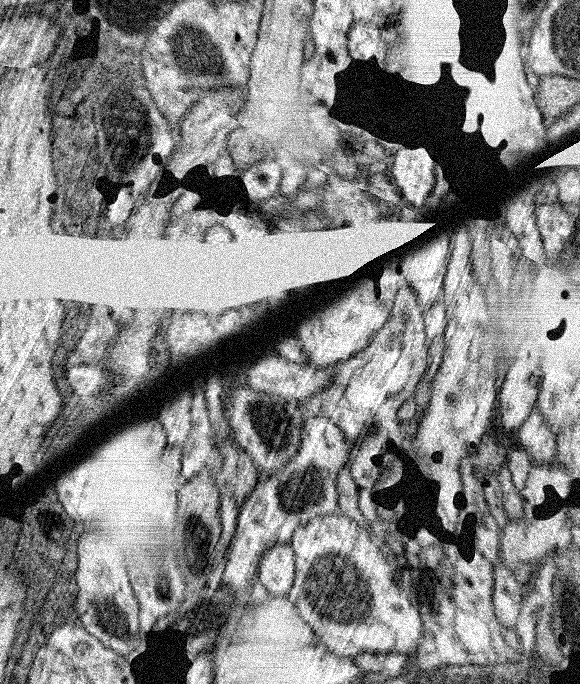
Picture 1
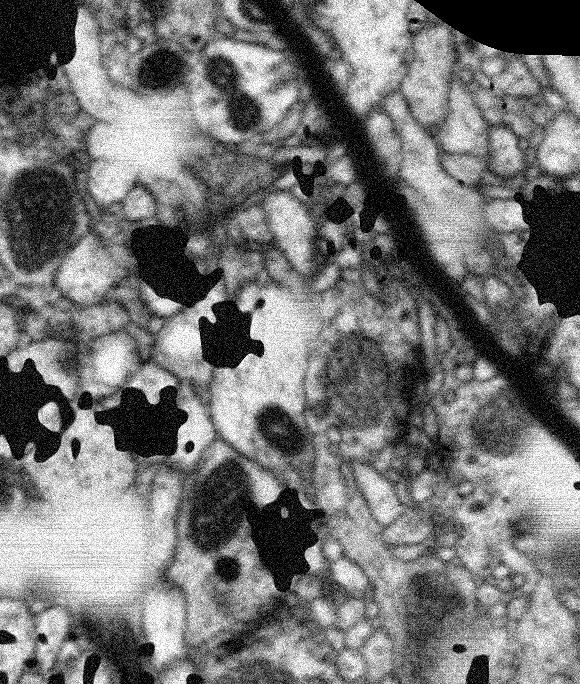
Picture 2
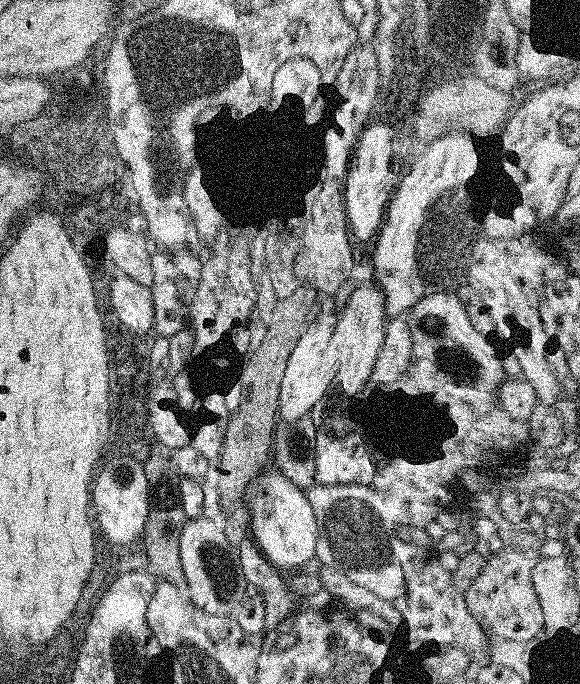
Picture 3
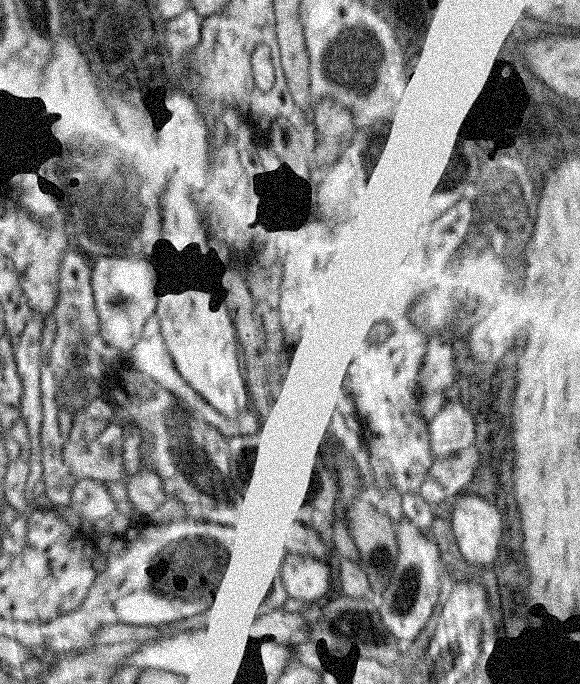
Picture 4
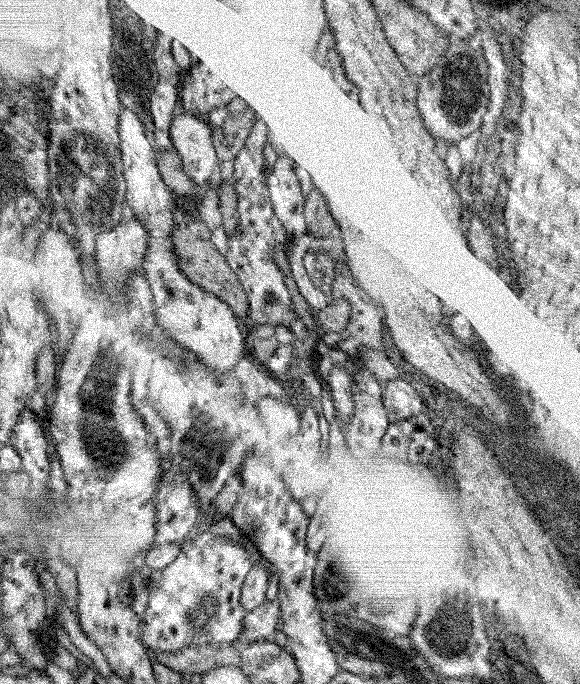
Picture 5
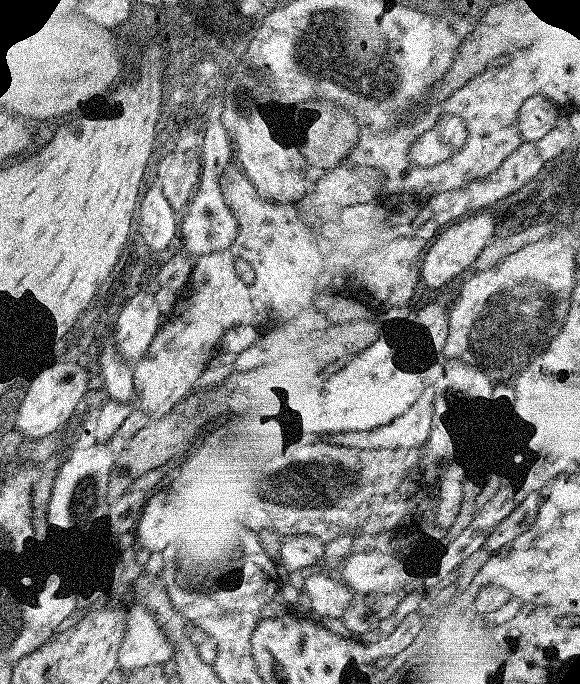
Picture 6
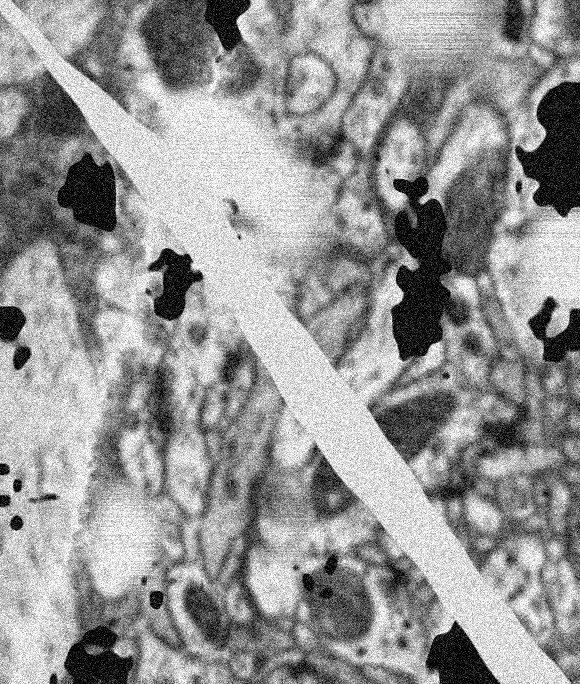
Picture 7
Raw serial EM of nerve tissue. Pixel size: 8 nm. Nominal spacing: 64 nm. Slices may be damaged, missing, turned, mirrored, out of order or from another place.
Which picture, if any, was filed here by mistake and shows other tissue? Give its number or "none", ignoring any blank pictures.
2

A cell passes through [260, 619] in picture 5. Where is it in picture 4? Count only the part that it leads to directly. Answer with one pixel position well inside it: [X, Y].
[78, 681]

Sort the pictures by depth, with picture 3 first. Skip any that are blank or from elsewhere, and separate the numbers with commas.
3, 7, 6, 4, 1, 5

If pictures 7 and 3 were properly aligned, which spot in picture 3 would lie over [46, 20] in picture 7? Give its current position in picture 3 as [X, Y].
[44, 28]

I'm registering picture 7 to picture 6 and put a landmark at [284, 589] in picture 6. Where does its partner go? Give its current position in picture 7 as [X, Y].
[408, 574]

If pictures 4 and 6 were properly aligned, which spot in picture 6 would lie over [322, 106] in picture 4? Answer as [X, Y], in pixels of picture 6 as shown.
[353, 116]

